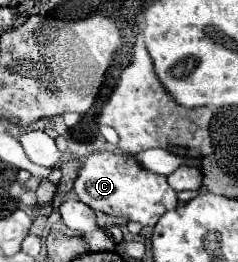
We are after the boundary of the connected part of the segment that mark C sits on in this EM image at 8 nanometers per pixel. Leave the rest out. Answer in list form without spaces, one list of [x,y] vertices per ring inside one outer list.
[[[95,151],[83,157],[81,163],[83,167],[75,179],[73,191],[83,203],[97,211],[153,227],[165,211],[177,207],[177,193],[167,185],[167,179],[163,175],[155,175],[147,169],[141,169],[135,157],[131,155]]]

